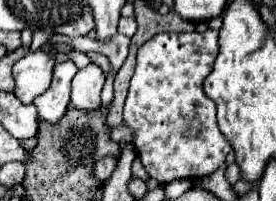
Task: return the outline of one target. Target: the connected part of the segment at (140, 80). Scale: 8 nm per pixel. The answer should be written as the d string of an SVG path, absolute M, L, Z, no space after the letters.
M210 28L202 34L162 32L152 40L144 42L138 50L136 72L132 76L128 98L124 104L124 124L132 130L132 144L136 148L138 158L142 160L144 170L148 172L150 178L158 180L160 184L170 184L172 180L182 178L198 180L210 176L224 164L228 152L232 150L228 140L218 128L214 100L210 100L202 90L202 82L210 74L216 54L218 54L218 32Z

